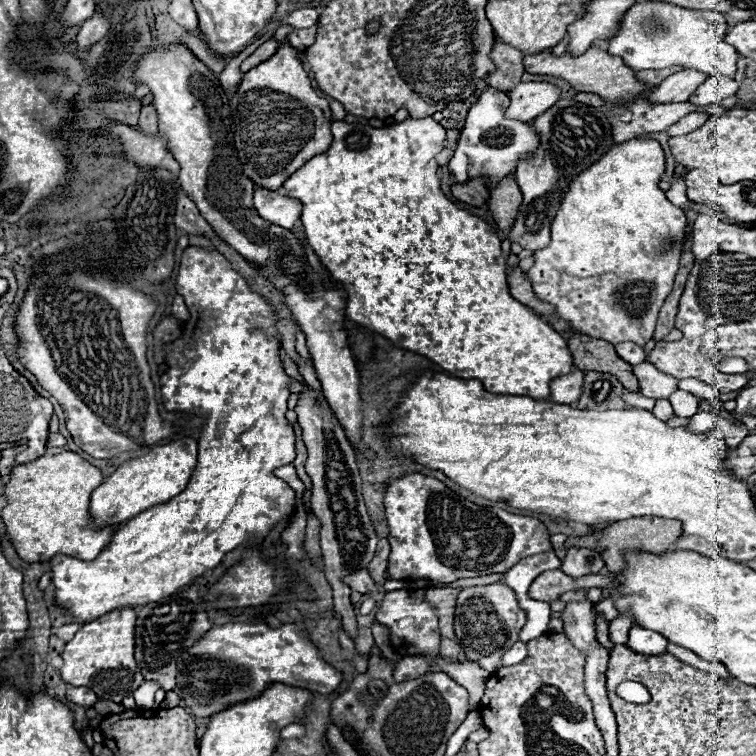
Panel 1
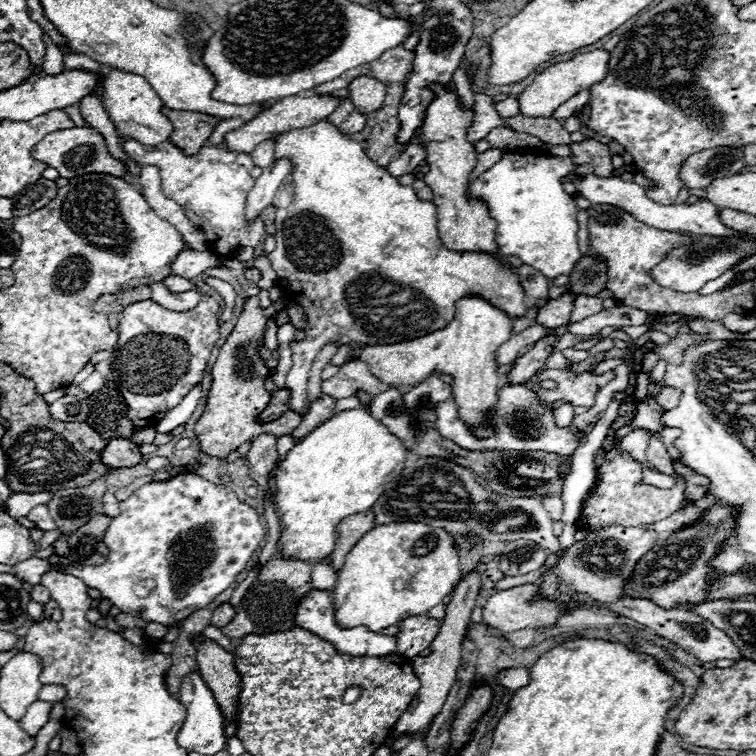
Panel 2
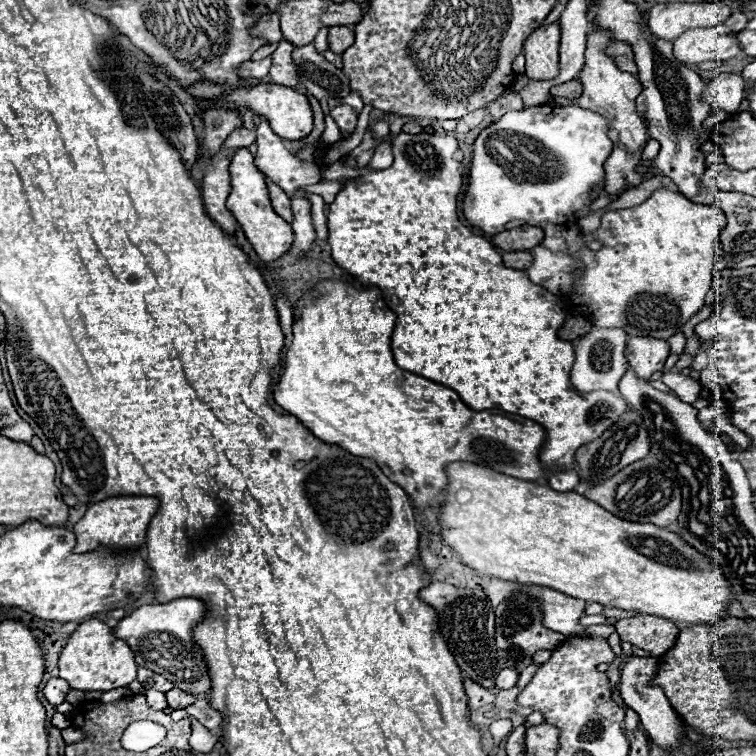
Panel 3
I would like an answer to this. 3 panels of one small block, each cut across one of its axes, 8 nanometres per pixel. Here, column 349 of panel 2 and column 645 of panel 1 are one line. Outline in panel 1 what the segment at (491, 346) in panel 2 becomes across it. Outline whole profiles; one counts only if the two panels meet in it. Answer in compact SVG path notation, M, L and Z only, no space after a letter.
M620 342L620 344L616 344L616 354L618 354L624 362L628 362L628 364L632 364L632 366L636 366L636 364L640 364L640 362L646 360L644 350L642 350L640 346L632 344L632 342Z

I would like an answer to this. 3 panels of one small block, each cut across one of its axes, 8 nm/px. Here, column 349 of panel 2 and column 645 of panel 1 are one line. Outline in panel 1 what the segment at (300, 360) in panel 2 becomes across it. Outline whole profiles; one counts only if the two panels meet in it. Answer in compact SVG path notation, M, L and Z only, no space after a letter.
M632 138L614 144L600 162L594 162L588 170L580 172L564 192L562 204L552 220L552 240L544 250L534 254L534 266L526 274L534 294L556 306L556 314L570 322L576 332L584 332L610 344L634 342L644 346L652 340L656 316L670 294L674 276L680 268L688 228L684 212L672 206L664 190L658 188L664 166L664 152L656 140Z

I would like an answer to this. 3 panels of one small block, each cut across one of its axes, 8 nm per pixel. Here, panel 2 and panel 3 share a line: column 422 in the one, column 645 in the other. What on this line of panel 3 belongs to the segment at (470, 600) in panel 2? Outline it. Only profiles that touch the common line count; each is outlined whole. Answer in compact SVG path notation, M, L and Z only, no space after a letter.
M630 656L628 662L622 668L622 678L620 678L620 696L624 698L624 702L638 712L640 716L640 724L644 728L644 732L648 734L648 738L652 738L652 742L656 742L662 748L674 748L680 738L684 736L684 730L680 726L678 714L672 710L668 698L664 696L660 686L650 686L650 680L656 676L656 668L658 668L658 658L644 658L644 656Z

